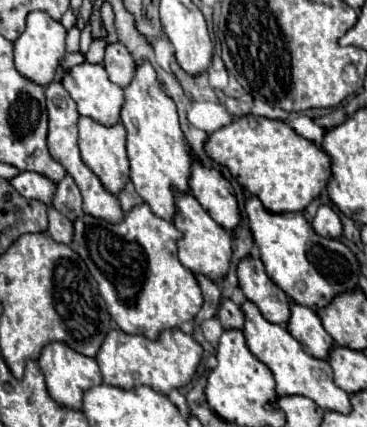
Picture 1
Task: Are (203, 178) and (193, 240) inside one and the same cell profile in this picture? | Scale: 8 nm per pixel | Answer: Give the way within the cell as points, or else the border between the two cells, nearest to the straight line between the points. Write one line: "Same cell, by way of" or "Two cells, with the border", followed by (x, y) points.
Two cells, with the border (191, 194), (220, 227), (232, 233)

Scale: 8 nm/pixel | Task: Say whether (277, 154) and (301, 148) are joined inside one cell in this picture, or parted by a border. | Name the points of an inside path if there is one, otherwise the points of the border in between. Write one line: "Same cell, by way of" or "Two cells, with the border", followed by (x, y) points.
Same cell, by way of (290, 148)

